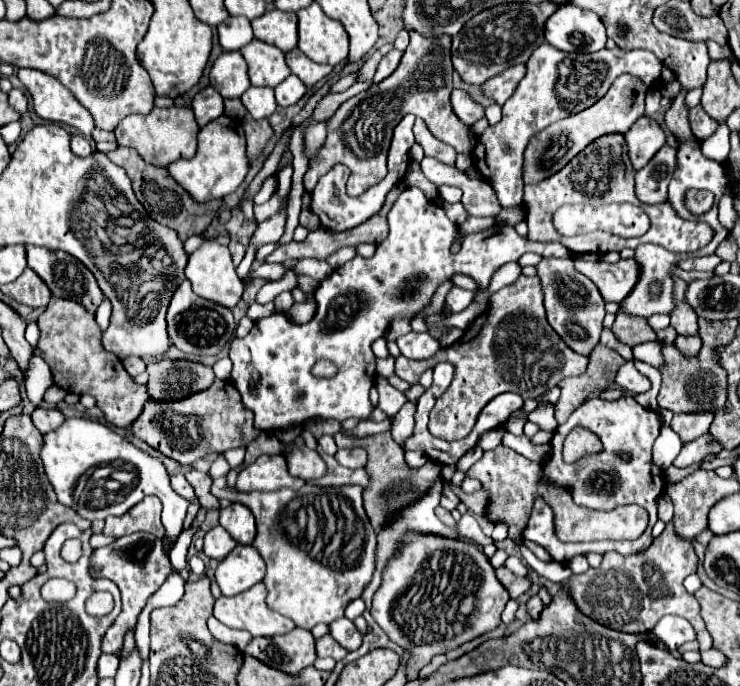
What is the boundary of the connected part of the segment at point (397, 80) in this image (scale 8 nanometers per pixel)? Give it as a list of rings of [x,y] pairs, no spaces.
[[[409,32],[411,42],[403,54],[395,76],[379,84],[371,84],[365,92],[343,102],[331,118],[331,132],[327,144],[321,148],[317,162],[313,162],[303,178],[305,188],[311,192],[317,180],[327,174],[335,164],[345,164],[351,170],[347,192],[359,196],[363,190],[379,184],[387,174],[387,150],[381,148],[381,140],[387,144],[391,140],[393,128],[405,114],[415,114],[425,120],[431,132],[451,144],[457,152],[469,154],[475,146],[475,134],[471,126],[463,124],[451,108],[449,96],[453,90],[453,64],[451,64],[451,36],[441,34],[437,38],[423,36],[419,32]]]

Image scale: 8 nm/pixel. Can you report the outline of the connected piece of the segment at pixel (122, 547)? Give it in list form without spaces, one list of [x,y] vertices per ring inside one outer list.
[[[135,532],[135,534],[123,536],[119,540],[111,542],[109,546],[97,548],[93,552],[93,556],[91,556],[91,576],[113,580],[119,586],[121,598],[123,598],[123,610],[121,610],[115,622],[111,624],[107,634],[103,636],[101,650],[105,654],[113,654],[113,652],[121,650],[125,634],[129,630],[135,630],[137,618],[139,618],[141,610],[145,608],[147,598],[167,580],[171,570],[173,570],[173,566],[171,566],[169,560],[153,560],[153,534],[147,534],[147,532]]]

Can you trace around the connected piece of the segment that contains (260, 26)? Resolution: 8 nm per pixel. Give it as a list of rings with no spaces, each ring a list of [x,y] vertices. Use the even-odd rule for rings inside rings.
[[[277,8],[267,10],[263,16],[253,22],[255,38],[267,44],[277,46],[283,52],[291,52],[297,48],[297,14],[281,12]]]

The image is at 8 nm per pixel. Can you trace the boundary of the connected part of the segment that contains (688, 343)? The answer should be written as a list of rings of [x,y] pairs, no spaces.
[[[677,336],[675,346],[685,354],[685,356],[697,356],[701,348],[701,338],[699,336]]]

